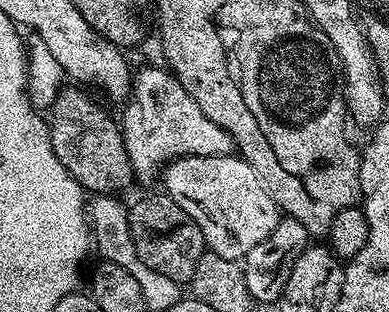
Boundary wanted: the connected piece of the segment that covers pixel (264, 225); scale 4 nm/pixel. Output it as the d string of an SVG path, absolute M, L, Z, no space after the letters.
M240 155L184 156L169 161L163 169L163 175L165 175L164 195L170 196L199 226L208 251L228 260L241 262L252 248L259 246L259 242L263 242L263 238L271 234L271 230L275 230L279 219L277 203L261 183L251 178L249 161L241 159Z

